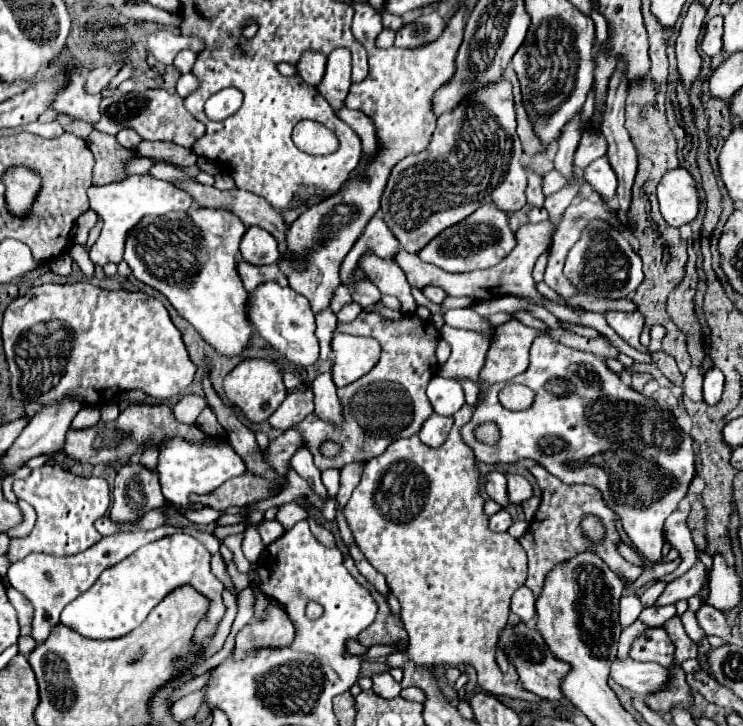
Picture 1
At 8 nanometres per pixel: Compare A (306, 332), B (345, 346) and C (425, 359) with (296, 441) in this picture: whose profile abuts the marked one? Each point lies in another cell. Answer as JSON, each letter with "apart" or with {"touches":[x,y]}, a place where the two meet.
{"A":"apart","B":"apart","C":{"touches":[301,436]}}

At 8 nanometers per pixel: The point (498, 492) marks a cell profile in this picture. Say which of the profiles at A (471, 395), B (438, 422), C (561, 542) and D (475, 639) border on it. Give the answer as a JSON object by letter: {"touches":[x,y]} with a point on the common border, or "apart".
{"A":"apart","B":"apart","C":"apart","D":{"touches":[481,486]}}

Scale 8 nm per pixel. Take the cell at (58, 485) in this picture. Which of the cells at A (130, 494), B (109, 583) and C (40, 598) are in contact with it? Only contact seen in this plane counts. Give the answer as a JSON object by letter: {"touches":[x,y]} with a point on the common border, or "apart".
{"A":{"touches":[110,504]},"B":"apart","C":{"touches":[58,555]}}

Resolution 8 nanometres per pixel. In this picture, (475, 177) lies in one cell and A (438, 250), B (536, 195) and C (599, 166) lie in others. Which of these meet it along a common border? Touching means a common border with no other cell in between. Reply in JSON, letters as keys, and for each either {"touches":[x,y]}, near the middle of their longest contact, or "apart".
{"A":{"touches":[463,219]},"B":{"touches":[525,195]},"C":"apart"}

